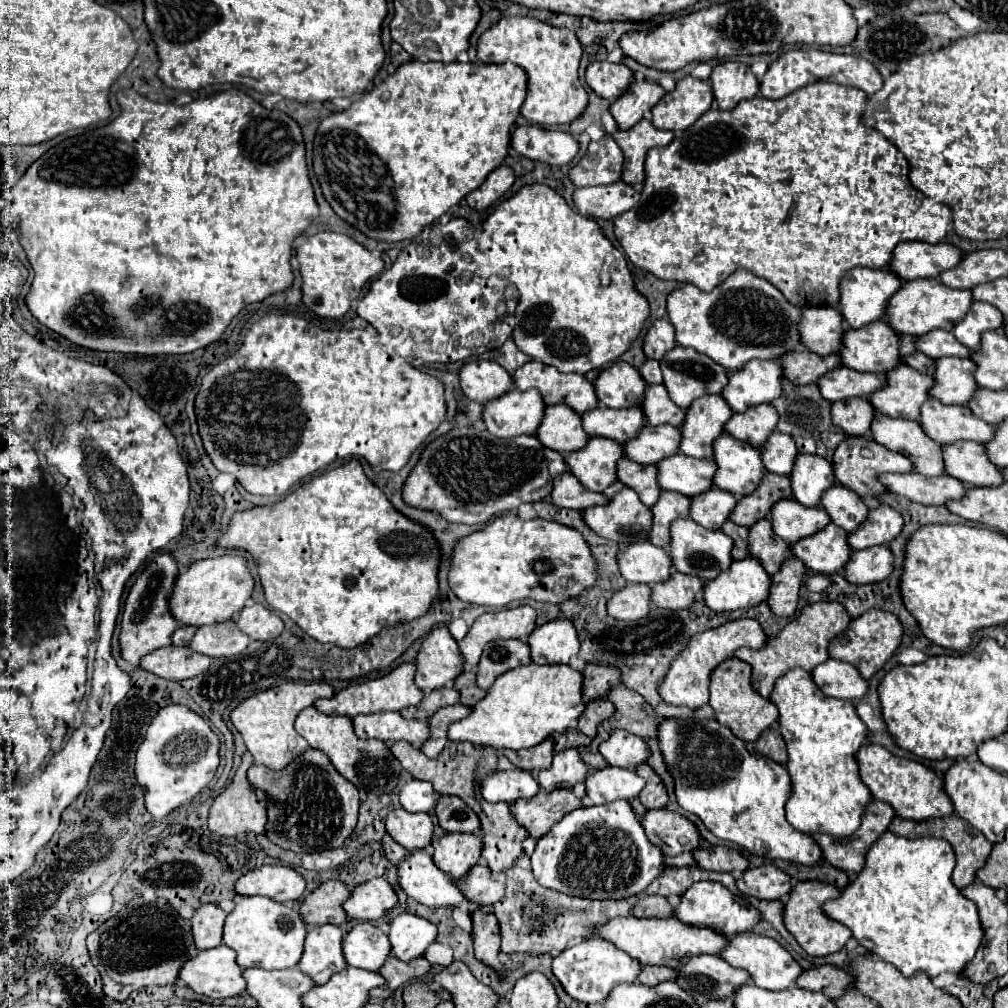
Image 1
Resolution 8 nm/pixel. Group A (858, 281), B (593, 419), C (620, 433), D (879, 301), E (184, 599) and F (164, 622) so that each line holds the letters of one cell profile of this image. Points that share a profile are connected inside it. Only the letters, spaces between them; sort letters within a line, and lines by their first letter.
A D
B C
E
F

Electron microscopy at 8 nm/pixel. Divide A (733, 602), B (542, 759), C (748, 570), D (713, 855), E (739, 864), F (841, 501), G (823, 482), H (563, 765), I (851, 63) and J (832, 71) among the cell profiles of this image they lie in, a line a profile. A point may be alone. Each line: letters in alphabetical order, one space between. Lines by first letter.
A C
B
D E
F
G
H
I J

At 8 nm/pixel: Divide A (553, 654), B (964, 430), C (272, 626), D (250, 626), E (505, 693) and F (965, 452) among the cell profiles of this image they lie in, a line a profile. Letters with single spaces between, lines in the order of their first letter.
A
B
C D
E
F

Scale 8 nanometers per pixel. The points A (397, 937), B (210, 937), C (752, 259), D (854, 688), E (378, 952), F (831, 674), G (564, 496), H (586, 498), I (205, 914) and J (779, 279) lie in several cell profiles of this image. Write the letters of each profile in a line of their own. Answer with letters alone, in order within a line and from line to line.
A
B I
C J
D F
E
G H

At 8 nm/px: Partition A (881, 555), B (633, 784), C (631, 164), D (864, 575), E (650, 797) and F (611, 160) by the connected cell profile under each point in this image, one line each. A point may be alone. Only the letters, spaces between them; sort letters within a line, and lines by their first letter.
A D
B
C
E
F

